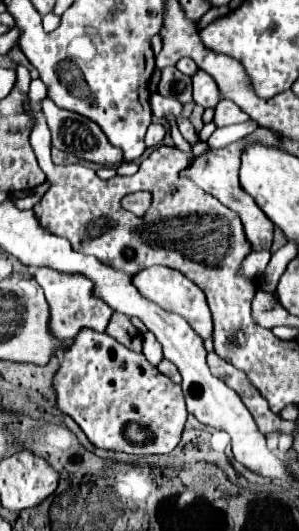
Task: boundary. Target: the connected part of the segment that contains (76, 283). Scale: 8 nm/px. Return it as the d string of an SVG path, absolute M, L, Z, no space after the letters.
M35 269L33 277L45 291L51 307L51 331L59 339L73 339L85 327L93 331L105 331L113 311L107 309L107 305L103 305L97 297L91 297L91 281L85 277L59 277L57 273L49 273L49 269Z

